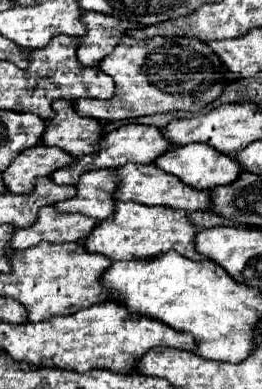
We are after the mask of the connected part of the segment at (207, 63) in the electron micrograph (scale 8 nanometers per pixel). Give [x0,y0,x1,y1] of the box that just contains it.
[75,36,229,122]

